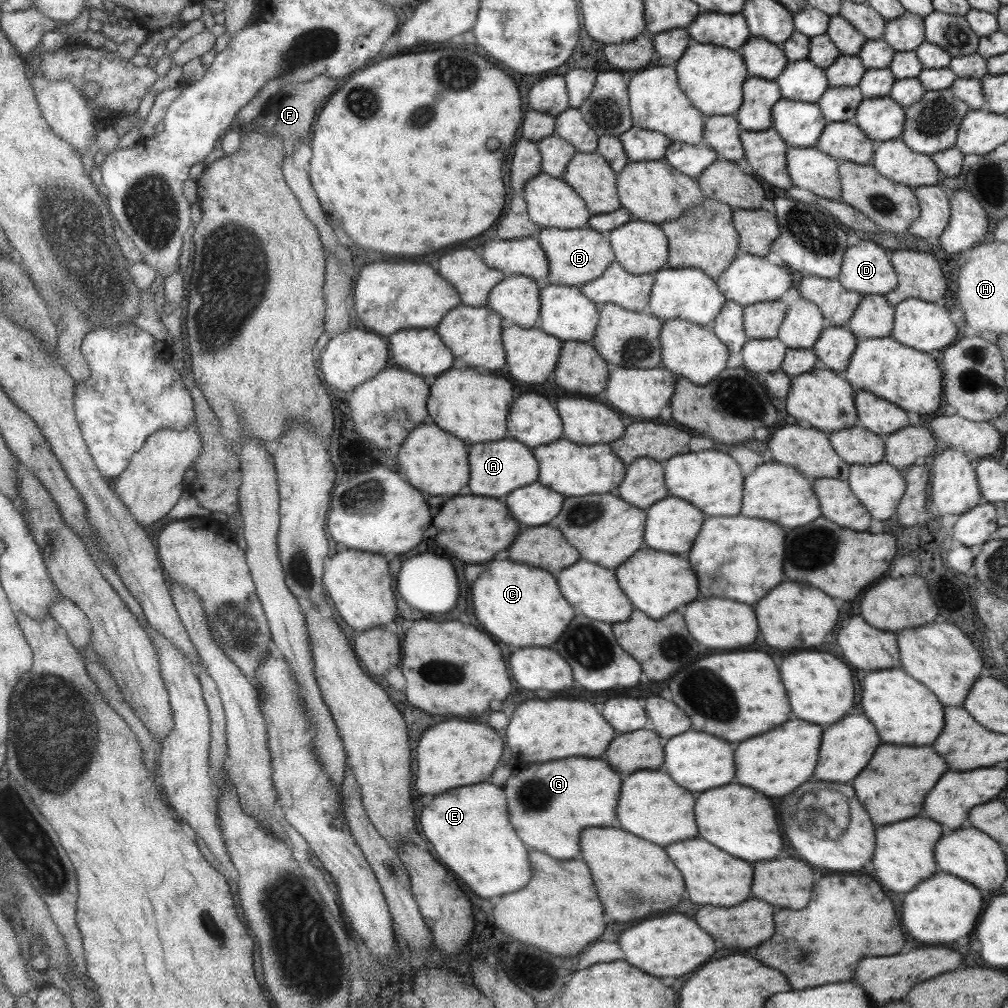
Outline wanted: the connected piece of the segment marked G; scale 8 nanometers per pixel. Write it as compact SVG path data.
M565 758L515 770L503 784L509 822L523 844L557 860L581 858L579 834L587 826L613 826L621 780L597 758Z

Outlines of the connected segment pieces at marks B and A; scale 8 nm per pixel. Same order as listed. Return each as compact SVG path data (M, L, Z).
M592 228L541 229L537 236L549 265L546 279L550 284L579 287L586 282L599 278L603 271L614 261L614 254L609 244L609 231L596 232Z
M497 440L497 442L481 442L469 448L469 488L471 494L477 496L507 496L511 490L527 486L537 480L537 460L533 458L528 446L523 446L517 440Z

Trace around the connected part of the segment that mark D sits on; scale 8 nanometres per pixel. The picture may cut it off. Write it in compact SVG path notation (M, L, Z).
M861 239L854 246L847 247L843 252L837 280L845 290L857 291L863 295L884 295L897 286L897 275L890 261L890 246L878 245L869 239Z

